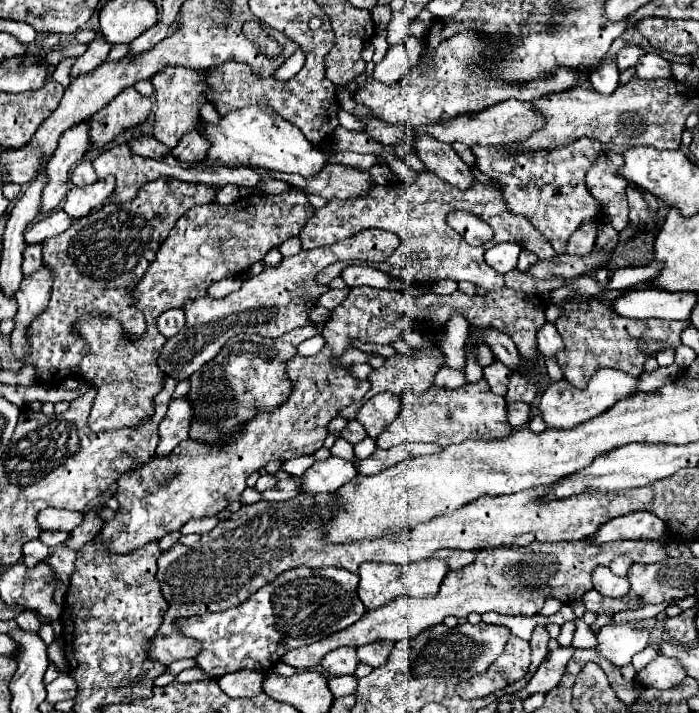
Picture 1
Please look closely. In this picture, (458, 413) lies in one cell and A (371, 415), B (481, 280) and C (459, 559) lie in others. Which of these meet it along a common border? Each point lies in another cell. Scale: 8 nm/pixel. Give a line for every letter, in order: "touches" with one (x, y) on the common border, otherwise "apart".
A: touches (394, 417)
B: apart
C: apart

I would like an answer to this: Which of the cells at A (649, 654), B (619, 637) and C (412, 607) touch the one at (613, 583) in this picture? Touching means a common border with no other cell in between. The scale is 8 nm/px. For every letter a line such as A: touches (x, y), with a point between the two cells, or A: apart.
A: apart
B: apart
C: touches (592, 573)

